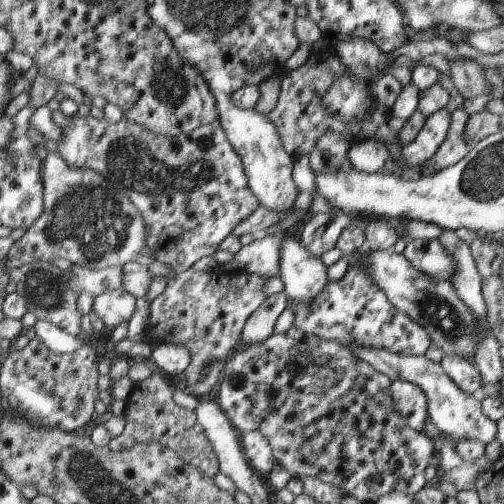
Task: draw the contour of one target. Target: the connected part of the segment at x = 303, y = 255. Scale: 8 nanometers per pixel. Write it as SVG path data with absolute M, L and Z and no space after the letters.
M286 230L279 248L278 276L286 298L295 302L311 302L328 282L326 267L301 242Z

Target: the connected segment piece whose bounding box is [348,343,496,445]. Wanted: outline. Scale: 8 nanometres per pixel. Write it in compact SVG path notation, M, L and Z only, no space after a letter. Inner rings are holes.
M350 343L348 349L355 358L367 362L372 369L387 376L390 381L402 379L411 382L424 392L426 396L426 412L431 423L439 430L443 436L455 444L459 440L476 440L484 445L496 436L496 426L492 420L484 416L480 410L480 402L475 400L471 394L461 392L440 366L440 363L432 362L424 355L407 356L404 354L393 354L387 350L377 350L376 348L365 348L365 346L355 346Z

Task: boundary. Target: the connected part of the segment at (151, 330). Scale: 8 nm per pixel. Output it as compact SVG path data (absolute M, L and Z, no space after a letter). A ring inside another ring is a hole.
M189 268L179 274L173 273L162 291L156 297L149 299L149 313L144 332L146 343L151 346L174 344L175 346L186 346L191 350L188 352L189 364L174 383L196 399L201 399L212 391L220 380L227 358L232 355L239 345L242 326L250 317L250 314L265 300L265 294L263 294L265 282L267 282L265 276L247 274L247 272L241 272L235 278L227 278L227 276L219 274L219 280L217 280L217 276L213 280L210 272L196 271Z

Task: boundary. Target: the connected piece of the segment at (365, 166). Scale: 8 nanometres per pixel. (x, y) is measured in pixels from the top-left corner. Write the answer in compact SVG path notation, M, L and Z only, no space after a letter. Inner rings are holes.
M365 139L350 146L347 159L357 172L385 174L393 169L386 147L377 140Z

